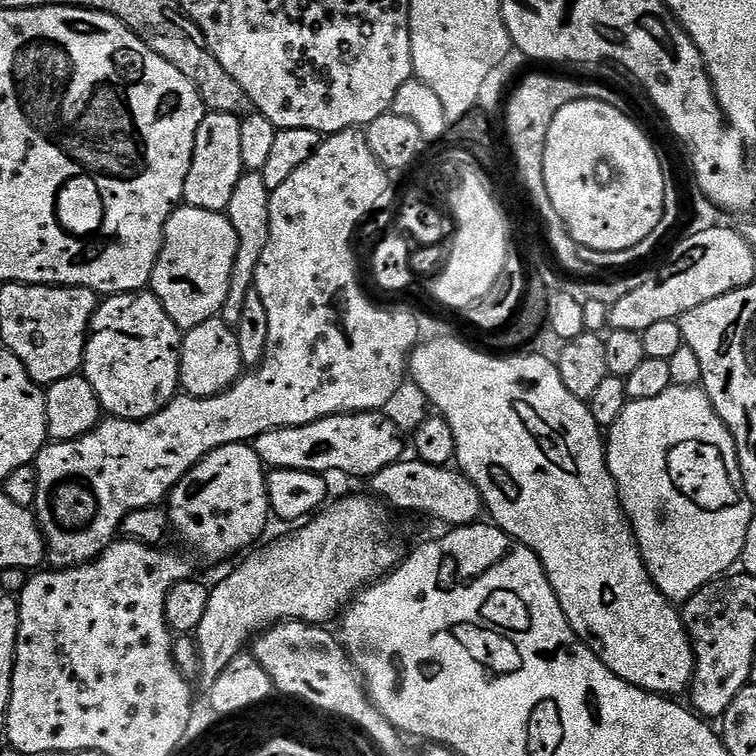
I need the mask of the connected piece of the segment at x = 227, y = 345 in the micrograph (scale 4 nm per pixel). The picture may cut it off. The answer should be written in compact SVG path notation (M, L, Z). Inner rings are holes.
M223 318L207 320L202 326L194 326L183 333L180 341L180 388L189 396L206 398L227 392L245 371L242 354L238 351L238 338L233 325L227 324Z

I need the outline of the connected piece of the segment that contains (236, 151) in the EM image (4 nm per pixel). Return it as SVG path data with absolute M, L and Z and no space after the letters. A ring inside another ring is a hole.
M208 112L202 118L202 126L198 126L198 134L194 138L194 158L190 162L190 174L186 174L183 203L189 208L224 212L230 198L234 195L234 186L238 186L238 178L246 169L242 162L241 117L221 112Z

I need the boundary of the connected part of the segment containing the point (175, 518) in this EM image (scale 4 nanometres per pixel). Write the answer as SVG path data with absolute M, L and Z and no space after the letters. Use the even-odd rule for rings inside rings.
M251 443L214 449L172 487L166 501L171 531L208 560L224 560L243 548L251 549L270 519L267 482L264 463Z

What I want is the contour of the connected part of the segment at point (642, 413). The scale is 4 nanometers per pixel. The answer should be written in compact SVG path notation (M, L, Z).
M673 384L666 390L666 394L658 394L658 398L646 398L646 402L629 400L626 410L622 410L622 418L618 418L618 422L614 422L614 426L607 429L606 451L608 469L616 483L616 492L620 496L620 507L624 509L624 514L632 526L632 533L636 536L636 542L640 546L640 553L645 566L648 567L648 573L652 575L652 580L666 599L673 602L686 601L702 586L706 586L712 580L721 579L735 569L732 567L740 564L742 546L746 546L746 530L754 519L754 512L752 512L754 504L744 492L744 479L740 477L740 463L736 457L734 438L722 422L722 418L718 418L703 387L687 388Z

